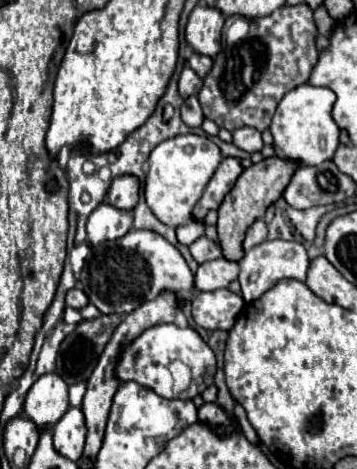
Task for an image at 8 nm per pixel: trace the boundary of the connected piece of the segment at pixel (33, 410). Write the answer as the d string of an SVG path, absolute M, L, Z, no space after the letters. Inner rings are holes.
M42 374L28 390L24 402L24 414L38 424L38 428L54 426L68 410L68 384L60 374Z

